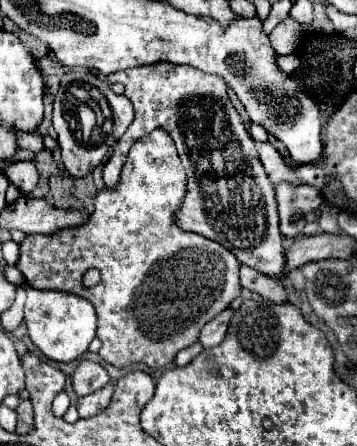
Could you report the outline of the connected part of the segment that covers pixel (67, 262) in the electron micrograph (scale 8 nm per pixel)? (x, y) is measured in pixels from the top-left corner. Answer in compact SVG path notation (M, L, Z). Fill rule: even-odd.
M158 127L132 145L128 161L122 167L120 183L114 189L106 187L94 195L94 213L88 217L86 225L62 229L52 235L28 235L20 245L18 269L30 287L70 291L94 305L98 315L96 337L102 341L98 355L114 367L146 363L148 367L162 369L174 361L178 351L194 345L200 329L240 297L240 261L216 241L198 233L188 233L176 225L176 211L182 207L184 199L186 173L182 161L170 133ZM90 267L98 269L102 277L96 287L86 289L82 285L82 275Z

